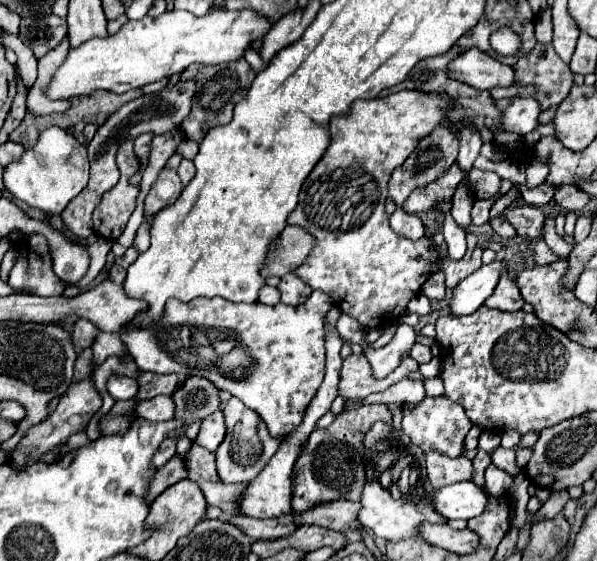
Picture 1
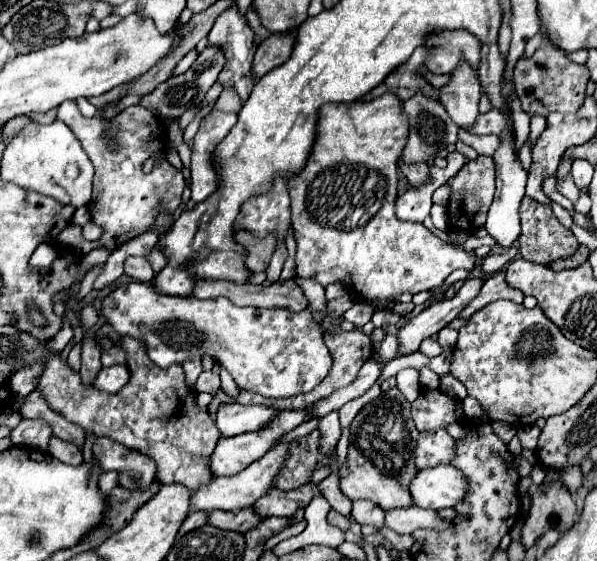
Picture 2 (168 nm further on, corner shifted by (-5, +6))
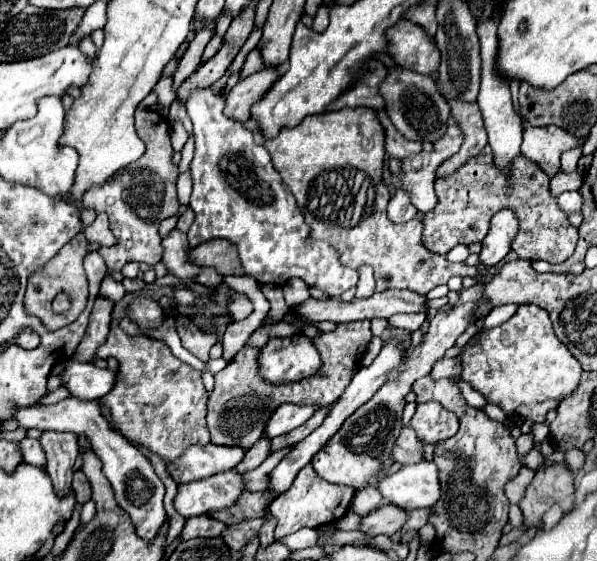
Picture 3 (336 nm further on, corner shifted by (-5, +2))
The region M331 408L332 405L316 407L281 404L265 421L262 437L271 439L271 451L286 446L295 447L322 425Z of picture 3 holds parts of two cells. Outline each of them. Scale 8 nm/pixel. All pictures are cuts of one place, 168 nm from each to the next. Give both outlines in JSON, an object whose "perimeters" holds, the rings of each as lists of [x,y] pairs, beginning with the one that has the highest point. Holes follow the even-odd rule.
{"perimeters":[[[[281,404],[277,406],[272,415],[265,421],[262,437],[274,439],[294,430],[308,421],[319,407],[300,406],[297,404]]],[[[332,405],[319,407],[319,409],[312,414],[312,417],[304,422],[304,424],[294,428],[294,430],[288,432],[288,434],[271,439],[271,451],[281,450],[281,448],[286,446],[295,447],[298,442],[307,438],[308,435],[312,434],[314,430],[322,425],[322,422],[324,422],[324,419],[328,416],[331,408]]]]}

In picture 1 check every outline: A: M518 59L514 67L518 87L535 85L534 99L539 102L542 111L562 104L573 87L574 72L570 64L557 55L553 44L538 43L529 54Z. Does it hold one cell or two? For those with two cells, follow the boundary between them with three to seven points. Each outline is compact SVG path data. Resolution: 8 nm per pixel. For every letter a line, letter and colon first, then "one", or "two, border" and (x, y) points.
A: one

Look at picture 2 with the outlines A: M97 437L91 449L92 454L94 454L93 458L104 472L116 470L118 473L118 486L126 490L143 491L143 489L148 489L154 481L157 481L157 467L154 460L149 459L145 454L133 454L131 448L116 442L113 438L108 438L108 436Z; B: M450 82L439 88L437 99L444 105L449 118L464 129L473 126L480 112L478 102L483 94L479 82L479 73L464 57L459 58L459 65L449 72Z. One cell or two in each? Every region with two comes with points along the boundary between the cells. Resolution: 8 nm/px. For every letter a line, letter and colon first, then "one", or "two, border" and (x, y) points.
A: one
B: one

